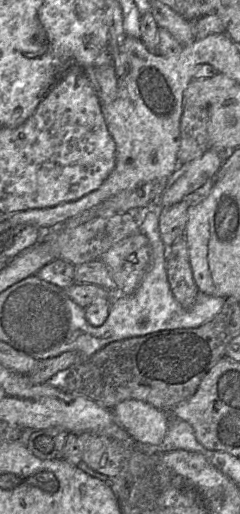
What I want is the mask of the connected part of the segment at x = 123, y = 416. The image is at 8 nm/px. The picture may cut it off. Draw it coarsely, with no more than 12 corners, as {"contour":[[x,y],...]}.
{"contour":[[140,400],[112,413],[137,442],[160,447],[169,413]]}

